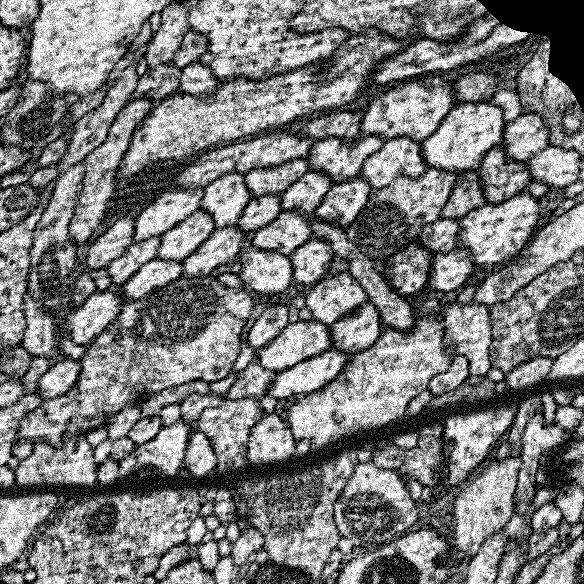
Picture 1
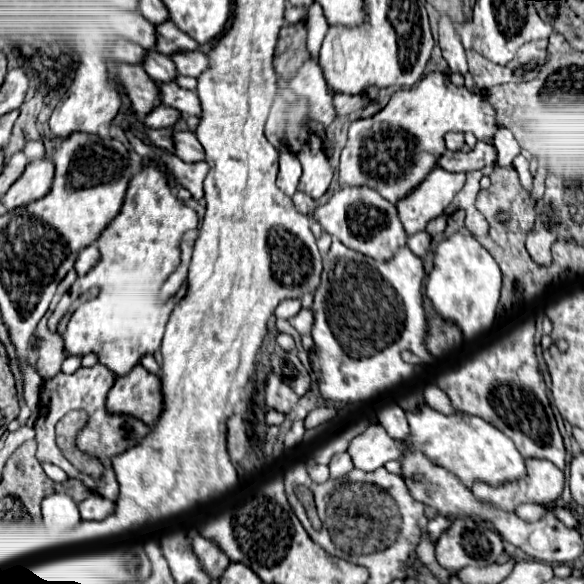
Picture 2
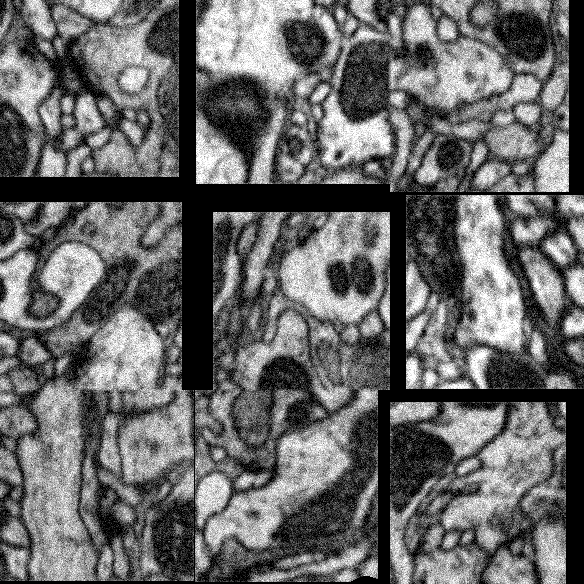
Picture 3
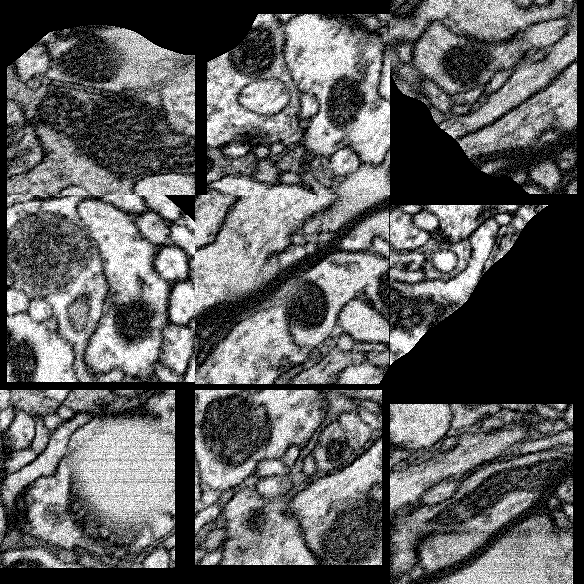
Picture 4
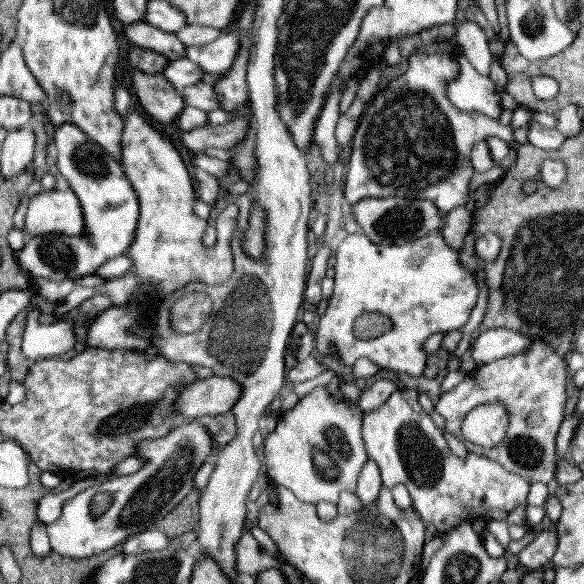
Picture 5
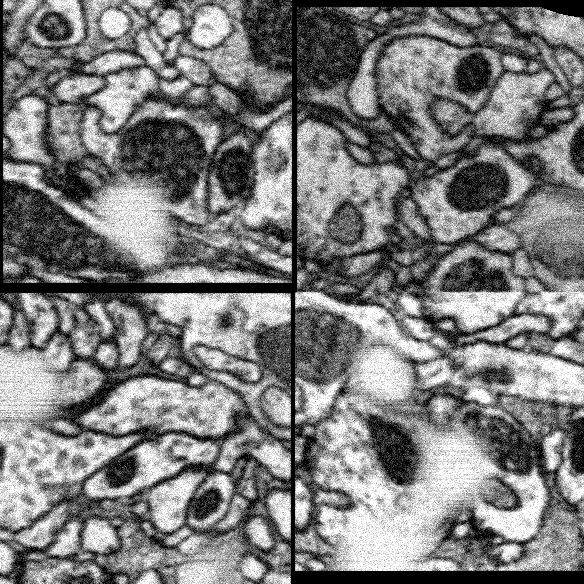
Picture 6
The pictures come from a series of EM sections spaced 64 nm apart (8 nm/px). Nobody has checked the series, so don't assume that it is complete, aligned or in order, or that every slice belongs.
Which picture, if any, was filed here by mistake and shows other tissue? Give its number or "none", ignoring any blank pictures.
1

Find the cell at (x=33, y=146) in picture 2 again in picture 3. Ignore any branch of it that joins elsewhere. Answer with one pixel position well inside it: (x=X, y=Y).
(x=448, y=372)

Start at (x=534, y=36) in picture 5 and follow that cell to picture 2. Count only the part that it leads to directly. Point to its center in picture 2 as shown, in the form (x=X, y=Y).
(x=505, y=14)

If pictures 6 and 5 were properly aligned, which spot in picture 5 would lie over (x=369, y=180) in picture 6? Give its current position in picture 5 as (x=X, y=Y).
(x=411, y=344)

